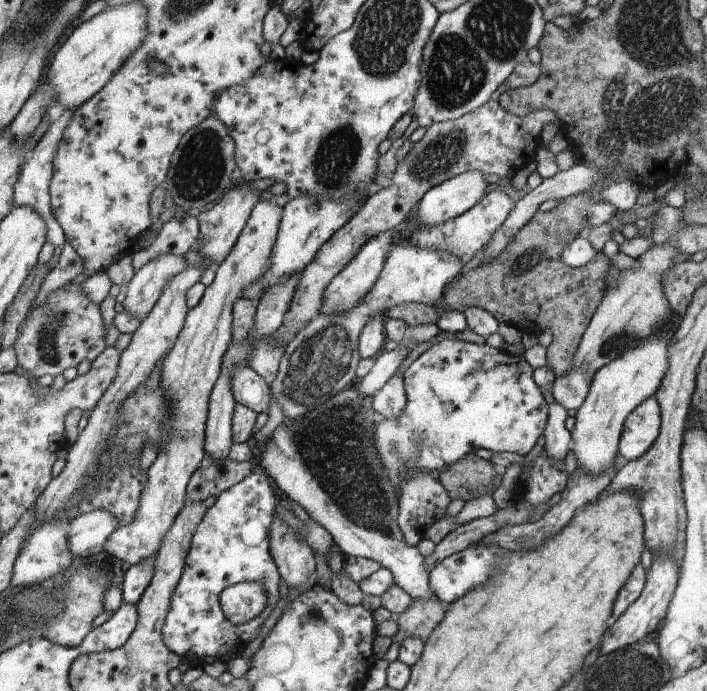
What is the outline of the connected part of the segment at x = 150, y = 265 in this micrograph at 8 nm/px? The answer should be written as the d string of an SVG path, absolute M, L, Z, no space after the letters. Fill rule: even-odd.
M159 255L150 260L132 274L123 300L125 311L144 321L163 296L167 280L186 268L185 258L177 255Z

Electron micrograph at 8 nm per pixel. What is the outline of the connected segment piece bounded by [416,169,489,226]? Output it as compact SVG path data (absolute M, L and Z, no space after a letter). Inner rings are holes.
M479 169L469 171L455 178L443 182L432 188L419 202L417 209L417 223L419 225L435 226L442 222L457 218L470 211L486 194L487 175Z

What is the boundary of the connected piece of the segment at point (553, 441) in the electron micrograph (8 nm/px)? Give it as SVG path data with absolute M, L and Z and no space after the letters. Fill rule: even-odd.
M557 402L550 404L549 420L544 432L547 454L555 460L563 461L563 458L573 449L572 432L567 430L565 420L569 418L567 409Z

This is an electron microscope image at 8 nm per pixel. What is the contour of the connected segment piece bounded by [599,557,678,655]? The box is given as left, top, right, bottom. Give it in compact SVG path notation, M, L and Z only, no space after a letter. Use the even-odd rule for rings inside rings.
M670 557L654 559L651 570L646 578L646 585L640 597L612 624L606 632L599 654L608 655L626 649L635 643L654 637L659 625L666 616L670 600L673 598L678 580L678 566Z

